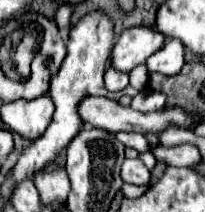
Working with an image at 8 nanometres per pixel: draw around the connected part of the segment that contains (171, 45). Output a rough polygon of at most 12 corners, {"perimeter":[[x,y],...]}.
{"perimeter":[[168,38],[146,60],[148,72],[178,74],[184,66],[184,44]]}

